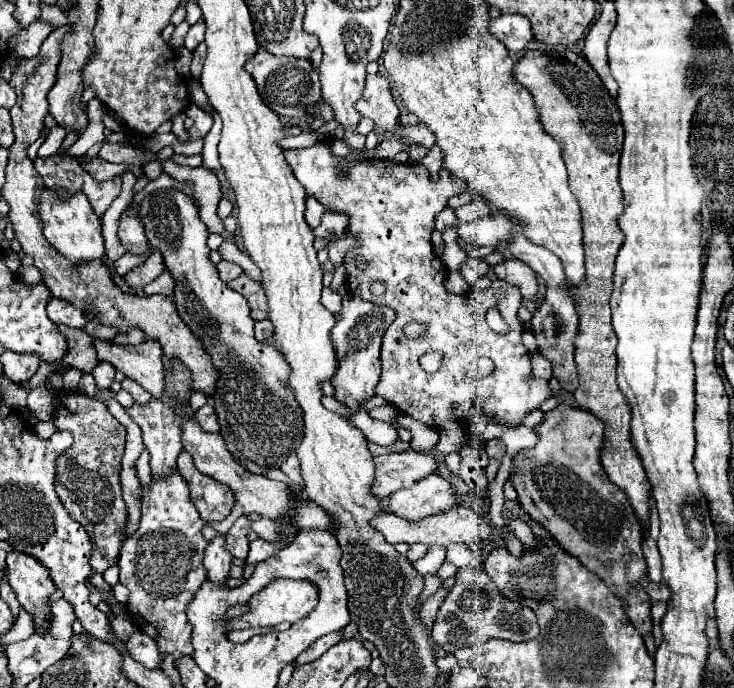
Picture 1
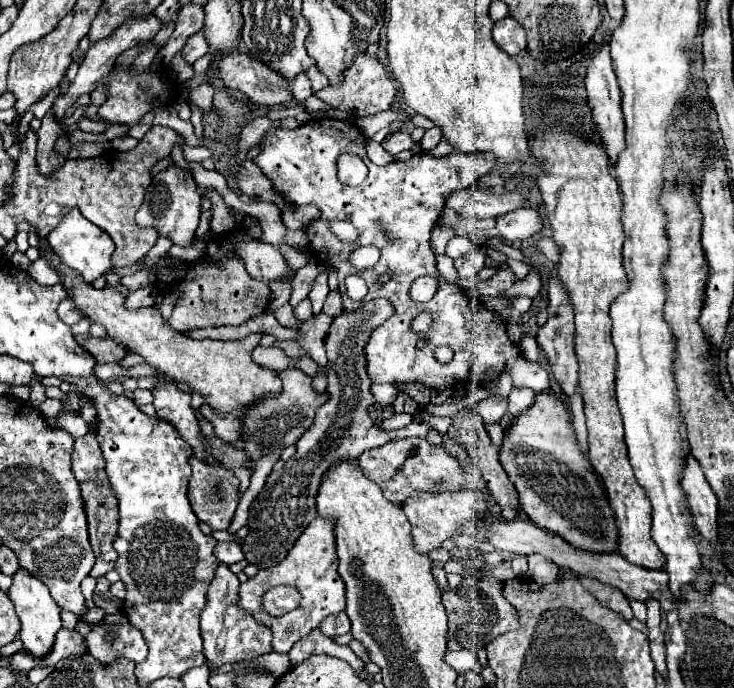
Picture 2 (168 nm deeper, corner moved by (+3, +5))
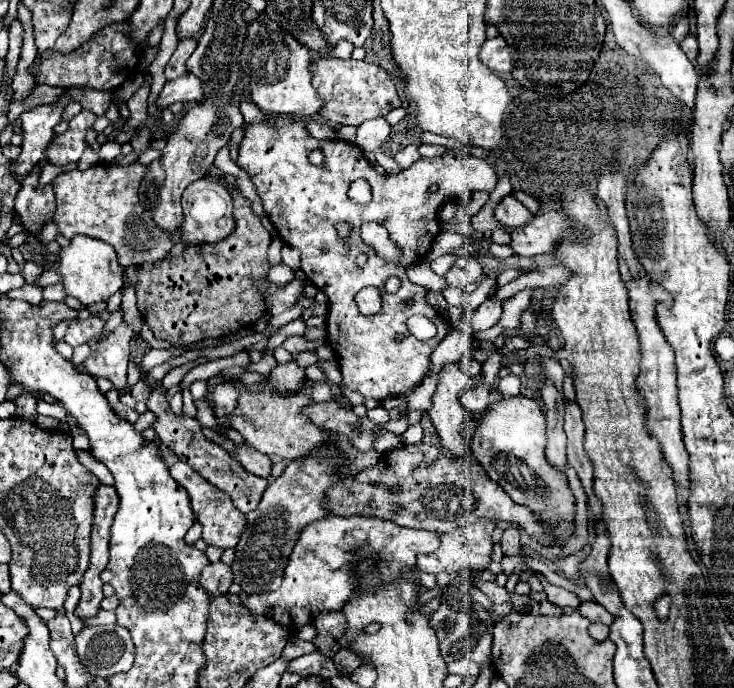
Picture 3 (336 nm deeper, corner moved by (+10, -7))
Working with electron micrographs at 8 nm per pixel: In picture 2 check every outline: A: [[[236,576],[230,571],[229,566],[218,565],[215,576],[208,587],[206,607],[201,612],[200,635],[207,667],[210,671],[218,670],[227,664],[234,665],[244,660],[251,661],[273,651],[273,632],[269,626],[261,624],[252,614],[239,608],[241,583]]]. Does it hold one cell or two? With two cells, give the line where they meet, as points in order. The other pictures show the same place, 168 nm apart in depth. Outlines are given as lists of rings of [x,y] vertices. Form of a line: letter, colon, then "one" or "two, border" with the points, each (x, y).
A: one

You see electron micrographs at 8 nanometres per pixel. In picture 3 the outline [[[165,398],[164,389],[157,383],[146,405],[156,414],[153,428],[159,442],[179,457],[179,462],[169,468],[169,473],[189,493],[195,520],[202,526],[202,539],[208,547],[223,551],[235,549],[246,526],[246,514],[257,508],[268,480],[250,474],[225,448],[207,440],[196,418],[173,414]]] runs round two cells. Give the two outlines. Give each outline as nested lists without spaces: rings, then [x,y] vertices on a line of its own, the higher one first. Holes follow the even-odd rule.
[[[157,383],[157,385],[154,385],[150,398],[146,401],[147,408],[156,414],[153,428],[159,442],[168,446],[179,457],[179,461],[189,464],[189,467],[193,468],[194,472],[198,472],[203,476],[203,479],[208,480],[209,483],[230,496],[233,507],[237,508],[238,511],[244,512],[246,515],[247,512],[257,508],[264,490],[267,489],[268,480],[250,474],[225,448],[222,448],[216,442],[212,442],[212,440],[207,440],[203,436],[201,424],[196,418],[173,414],[169,402],[165,398],[164,389],[160,387],[160,383]]]
[[[177,462],[169,468],[169,473],[183,489],[189,493],[191,507],[195,520],[202,526],[202,539],[208,547],[217,547],[223,551],[227,548],[234,548],[246,526],[246,515],[233,507],[230,496],[219,490],[215,485],[203,479],[198,472],[185,462]]]

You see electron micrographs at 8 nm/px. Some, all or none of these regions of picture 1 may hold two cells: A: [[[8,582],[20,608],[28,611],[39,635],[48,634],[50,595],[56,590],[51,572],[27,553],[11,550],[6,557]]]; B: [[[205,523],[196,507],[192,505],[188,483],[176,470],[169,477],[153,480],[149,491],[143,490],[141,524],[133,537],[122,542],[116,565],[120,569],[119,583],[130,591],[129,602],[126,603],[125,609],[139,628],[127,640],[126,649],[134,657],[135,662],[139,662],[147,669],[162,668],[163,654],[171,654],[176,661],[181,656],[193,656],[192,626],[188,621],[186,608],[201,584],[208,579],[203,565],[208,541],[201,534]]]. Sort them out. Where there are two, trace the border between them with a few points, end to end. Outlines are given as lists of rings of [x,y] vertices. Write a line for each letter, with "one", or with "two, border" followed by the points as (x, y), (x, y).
A: one
B: two, border (139, 630), (146, 632), (153, 639), (162, 654)

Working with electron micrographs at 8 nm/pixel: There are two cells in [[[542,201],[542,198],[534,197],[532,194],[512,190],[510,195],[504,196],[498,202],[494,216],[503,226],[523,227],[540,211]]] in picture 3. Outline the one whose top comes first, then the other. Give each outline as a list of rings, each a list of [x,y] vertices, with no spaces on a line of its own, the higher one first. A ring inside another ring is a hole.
[[[512,190],[510,193],[516,200],[520,200],[523,206],[527,208],[534,216],[540,211],[542,205],[542,198],[534,197],[532,194],[525,194],[519,190]]]
[[[511,194],[504,196],[495,207],[494,216],[503,226],[515,228],[527,225],[533,219],[533,214]]]

